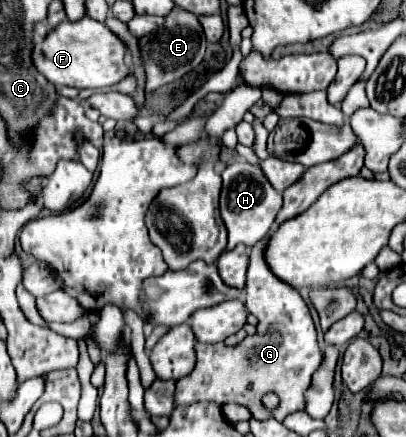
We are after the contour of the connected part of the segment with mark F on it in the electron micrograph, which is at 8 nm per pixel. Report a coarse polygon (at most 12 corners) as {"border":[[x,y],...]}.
{"border":[[92,17],[52,29],[34,65],[100,89],[130,75],[126,45]]}

